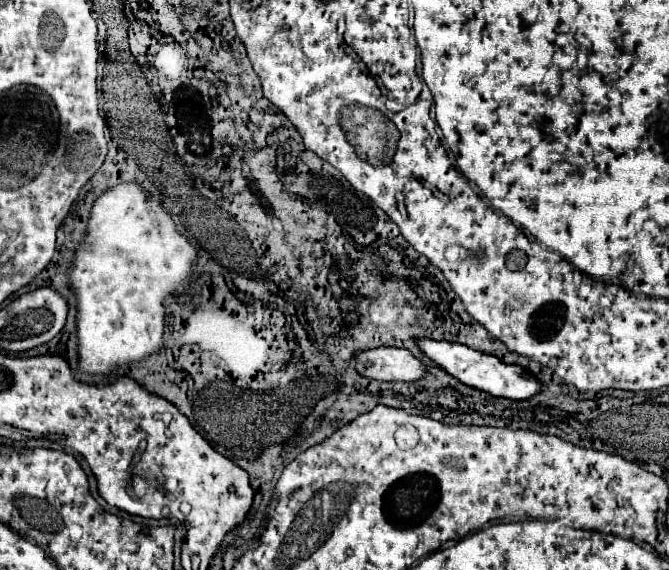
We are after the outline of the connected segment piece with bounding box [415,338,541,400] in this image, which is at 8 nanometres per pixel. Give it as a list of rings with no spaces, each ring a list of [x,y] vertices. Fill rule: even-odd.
[[[417,338],[415,340],[419,350],[439,368],[449,372],[453,378],[457,378],[461,384],[483,390],[491,396],[501,396],[501,398],[513,398],[513,400],[527,400],[533,394],[541,390],[539,380],[525,368],[521,366],[511,366],[501,362],[499,358],[491,354],[483,354],[477,350],[471,350],[463,344],[453,344],[453,342],[443,342],[443,340],[431,340],[431,338]]]

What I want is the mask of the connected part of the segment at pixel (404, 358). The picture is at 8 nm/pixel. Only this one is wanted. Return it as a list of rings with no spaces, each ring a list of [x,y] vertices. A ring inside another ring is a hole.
[[[379,346],[353,354],[355,370],[371,380],[415,382],[423,376],[423,364],[403,348]]]

